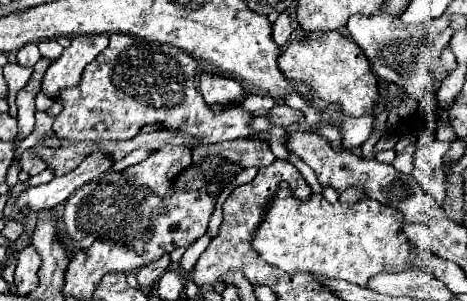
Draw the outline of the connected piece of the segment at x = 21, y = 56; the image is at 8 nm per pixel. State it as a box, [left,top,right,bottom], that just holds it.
[17,43,41,67]

